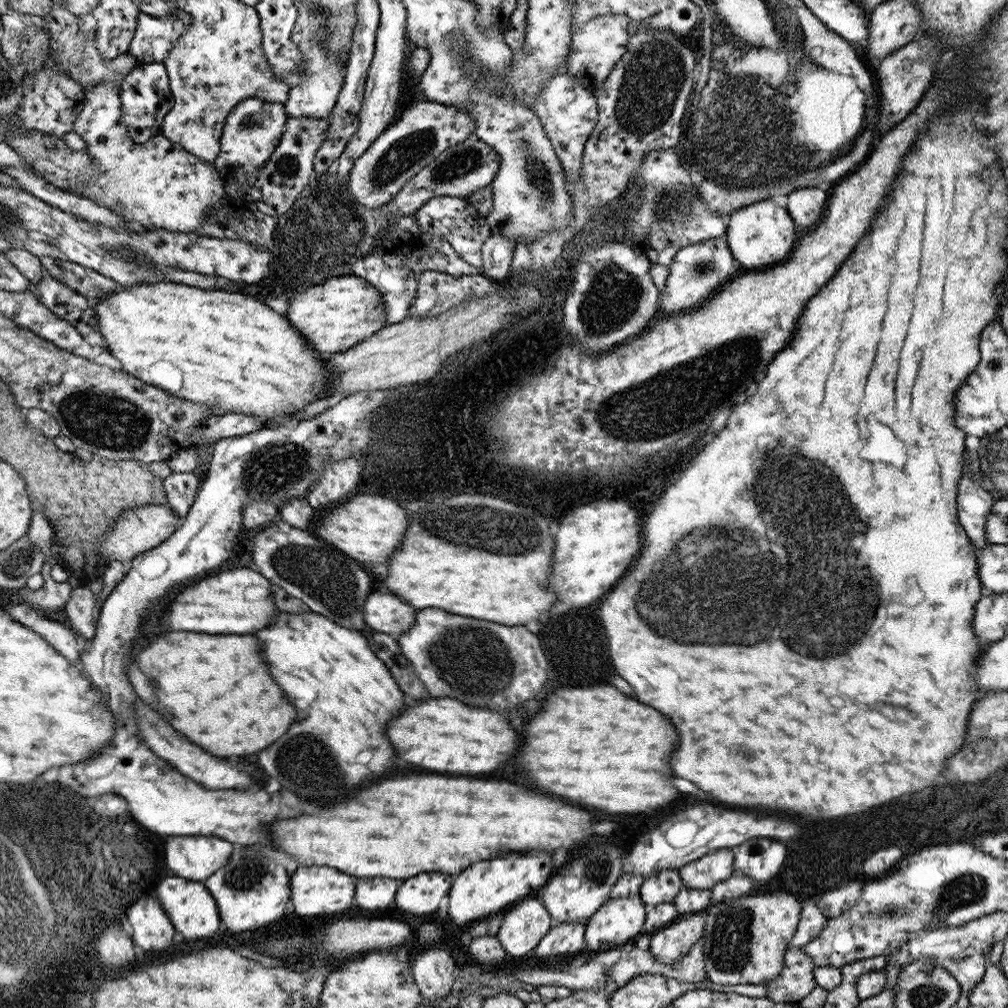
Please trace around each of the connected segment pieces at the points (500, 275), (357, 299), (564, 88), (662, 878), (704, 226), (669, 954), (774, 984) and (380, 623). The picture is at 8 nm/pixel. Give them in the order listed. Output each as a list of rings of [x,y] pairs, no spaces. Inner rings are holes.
[[[491,234],[481,249],[482,267],[480,271],[493,280],[500,280],[509,275],[515,252],[515,242],[504,235]]]
[[[354,274],[332,278],[320,286],[312,286],[312,290],[292,294],[286,316],[308,334],[307,340],[312,340],[310,346],[320,353],[344,352],[386,326],[385,306],[380,294],[366,279]]]
[[[553,74],[549,76],[537,96],[532,110],[539,116],[544,132],[553,144],[555,153],[560,159],[566,173],[571,174],[573,181],[581,181],[581,160],[588,137],[592,134],[599,119],[598,97],[596,92],[589,91],[572,75]]]
[[[680,869],[662,870],[648,878],[640,885],[639,895],[645,906],[656,906],[660,902],[671,902],[682,890]]]
[[[674,148],[651,150],[637,168],[636,176],[644,185],[636,215],[626,224],[627,232],[632,235],[630,240],[642,246],[643,253],[652,263],[668,266],[682,248],[721,238],[727,232],[727,217],[707,208],[697,192],[696,176],[687,166],[680,166]]]
[[[707,911],[679,917],[651,934],[649,950],[662,964],[680,962],[705,934]]]
[[[787,948],[780,974],[764,984],[768,989],[767,997],[777,1003],[797,1005],[817,986],[815,968],[812,959],[799,948]]]
[[[370,594],[366,600],[366,624],[375,632],[406,632],[416,620],[416,610],[394,594]]]

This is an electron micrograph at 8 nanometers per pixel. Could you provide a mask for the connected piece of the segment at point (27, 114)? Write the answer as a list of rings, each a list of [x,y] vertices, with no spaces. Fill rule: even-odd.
[[[38,70],[25,75],[23,80],[23,102],[16,112],[16,120],[24,129],[38,130],[48,135],[62,137],[73,131],[73,124],[85,103],[84,90],[65,74],[54,70]]]

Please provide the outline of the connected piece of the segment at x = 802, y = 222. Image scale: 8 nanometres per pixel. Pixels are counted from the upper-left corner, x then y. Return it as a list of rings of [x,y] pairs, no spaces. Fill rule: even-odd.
[[[824,185],[806,186],[788,194],[786,210],[798,227],[799,234],[805,234],[822,220],[829,195],[830,192],[824,191]]]

